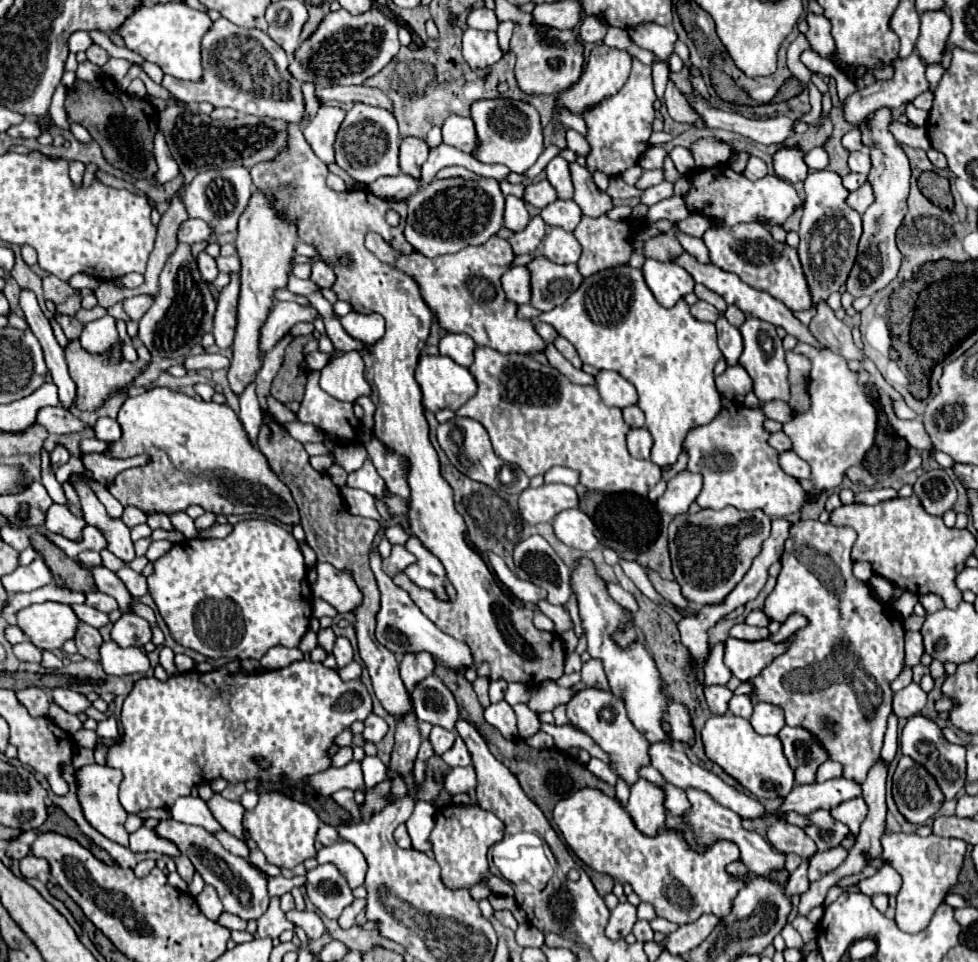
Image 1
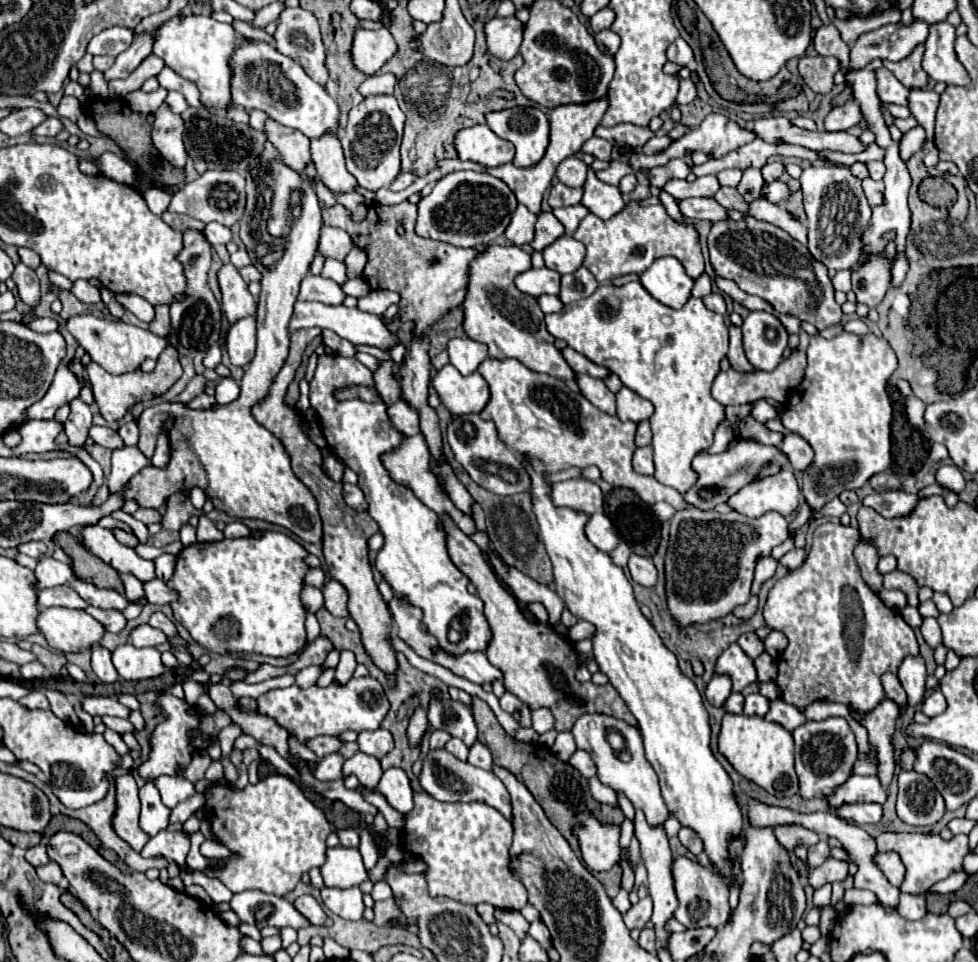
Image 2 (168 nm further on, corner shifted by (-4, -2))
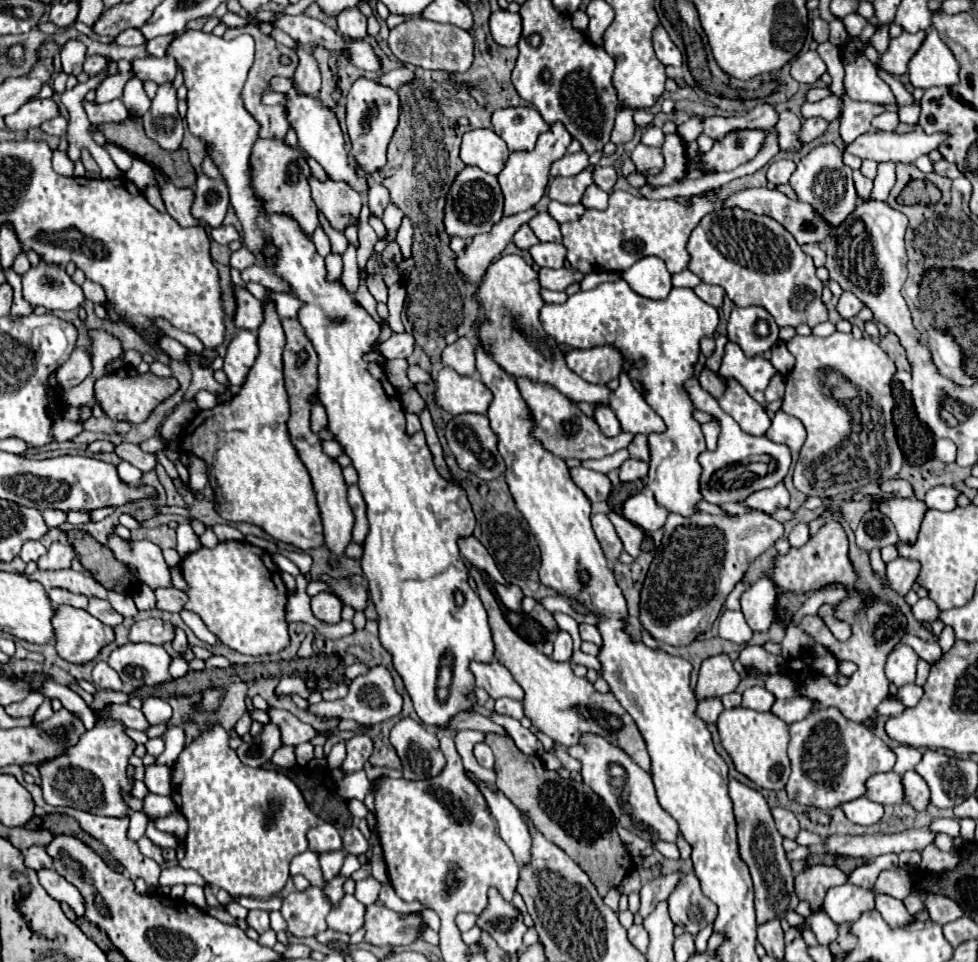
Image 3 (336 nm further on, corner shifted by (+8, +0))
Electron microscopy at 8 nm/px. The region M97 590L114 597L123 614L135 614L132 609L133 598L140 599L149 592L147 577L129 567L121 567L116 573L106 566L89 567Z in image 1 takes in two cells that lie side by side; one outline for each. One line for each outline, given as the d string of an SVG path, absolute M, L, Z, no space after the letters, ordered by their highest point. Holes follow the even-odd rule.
M87 566L87 568L92 572L92 577L94 578L97 590L114 597L121 613L135 614L132 609L132 594L128 592L128 588L126 588L126 585L124 585L123 581L121 581L120 577L118 577L114 571L110 571L106 566Z
M121 567L121 569L116 572L116 575L118 575L124 585L126 585L128 592L132 594L132 598L140 599L142 595L146 595L146 593L149 592L147 577L144 577L142 572L138 573L133 571L132 568Z

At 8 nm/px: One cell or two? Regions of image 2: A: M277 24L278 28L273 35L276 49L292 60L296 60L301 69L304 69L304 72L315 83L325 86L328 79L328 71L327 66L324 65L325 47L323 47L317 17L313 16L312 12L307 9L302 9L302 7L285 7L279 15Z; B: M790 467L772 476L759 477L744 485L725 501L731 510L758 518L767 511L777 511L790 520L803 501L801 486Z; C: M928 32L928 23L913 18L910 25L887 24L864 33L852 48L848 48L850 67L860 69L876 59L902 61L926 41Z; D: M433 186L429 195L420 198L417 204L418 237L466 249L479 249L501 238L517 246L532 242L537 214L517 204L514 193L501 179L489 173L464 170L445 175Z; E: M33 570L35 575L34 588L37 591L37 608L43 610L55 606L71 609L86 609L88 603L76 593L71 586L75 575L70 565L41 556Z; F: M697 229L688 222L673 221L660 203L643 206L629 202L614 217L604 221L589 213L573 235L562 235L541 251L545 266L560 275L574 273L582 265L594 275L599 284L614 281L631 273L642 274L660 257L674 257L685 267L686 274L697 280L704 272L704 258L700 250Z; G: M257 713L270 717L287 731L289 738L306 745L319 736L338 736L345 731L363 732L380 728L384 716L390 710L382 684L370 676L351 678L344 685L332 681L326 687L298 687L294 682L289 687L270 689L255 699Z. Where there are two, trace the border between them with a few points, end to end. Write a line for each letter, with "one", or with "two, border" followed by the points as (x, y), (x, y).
A: one
B: one
C: one
D: two, border (517, 204), (503, 232), (503, 237)
E: two, border (69, 583), (67, 581), (63, 584), (37, 591)
F: two, border (573, 235), (585, 247), (583, 264)
G: one

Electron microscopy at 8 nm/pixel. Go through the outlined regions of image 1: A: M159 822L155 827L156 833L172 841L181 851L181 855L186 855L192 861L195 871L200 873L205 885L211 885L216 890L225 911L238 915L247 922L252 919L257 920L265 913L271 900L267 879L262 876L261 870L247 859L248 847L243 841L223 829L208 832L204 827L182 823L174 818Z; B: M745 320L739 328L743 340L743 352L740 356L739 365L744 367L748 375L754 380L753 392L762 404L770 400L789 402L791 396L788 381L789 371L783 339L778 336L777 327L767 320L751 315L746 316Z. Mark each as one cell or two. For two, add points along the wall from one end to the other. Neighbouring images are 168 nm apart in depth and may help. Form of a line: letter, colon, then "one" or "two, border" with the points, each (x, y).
A: two, border (212, 832), (211, 834), (226, 850), (246, 858)
B: one

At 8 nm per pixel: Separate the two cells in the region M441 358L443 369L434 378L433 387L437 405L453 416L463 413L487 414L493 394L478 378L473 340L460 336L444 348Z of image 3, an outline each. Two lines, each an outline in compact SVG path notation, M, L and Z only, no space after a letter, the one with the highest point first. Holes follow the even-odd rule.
M460 336L442 352L443 366L452 367L458 375L478 377L473 340Z
M443 366L434 378L437 405L448 413L487 414L493 394L478 377L458 375L452 367Z

